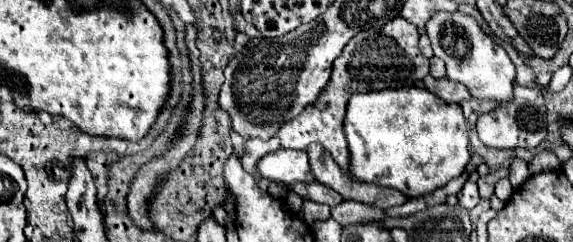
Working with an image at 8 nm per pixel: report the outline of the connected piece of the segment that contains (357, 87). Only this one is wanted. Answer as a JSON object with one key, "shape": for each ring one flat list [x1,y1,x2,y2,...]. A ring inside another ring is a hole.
{"shape":[[404,17,388,21,380,31,368,29,352,37,344,47,342,55,334,61,330,83,324,87,320,97,312,105,308,105,298,117,286,121,280,127,280,145,288,149,306,149,312,141,322,141,322,145,332,153,334,161,342,167,342,171,346,171,350,157,342,131,342,121,350,95,378,91,384,87,410,87,420,83,428,75,428,59,424,59,418,49,418,37,418,27,408,23]]}

